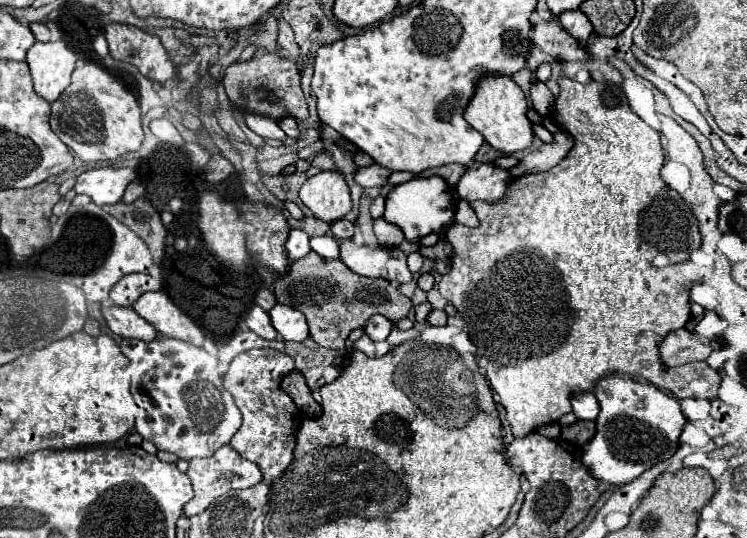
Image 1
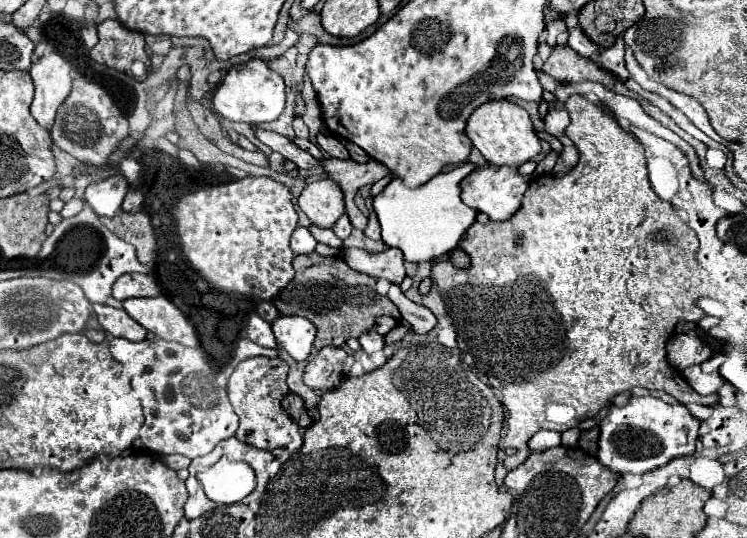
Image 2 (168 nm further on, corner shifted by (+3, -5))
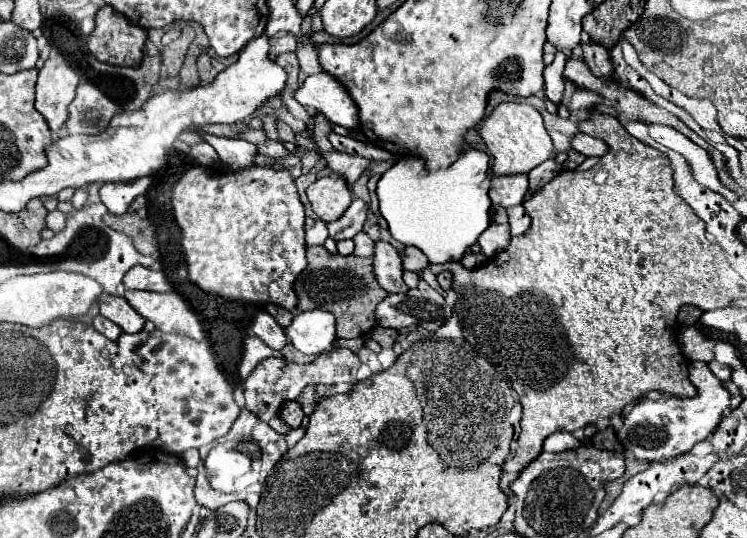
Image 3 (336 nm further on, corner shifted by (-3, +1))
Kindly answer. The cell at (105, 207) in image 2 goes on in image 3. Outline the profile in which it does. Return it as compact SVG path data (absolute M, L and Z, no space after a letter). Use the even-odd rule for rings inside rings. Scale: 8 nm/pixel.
M139 177L137 181L121 181L121 183L105 183L99 189L101 201L113 215L123 215L131 201L139 195L143 195L151 185L149 177Z

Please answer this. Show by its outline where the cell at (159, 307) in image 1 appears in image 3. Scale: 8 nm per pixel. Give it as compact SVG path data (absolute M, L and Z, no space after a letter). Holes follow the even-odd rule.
M125 291L129 305L147 321L155 323L159 331L179 333L193 339L205 339L203 327L193 313L193 309L175 291L155 293L155 291ZM189 323L195 323L189 327Z

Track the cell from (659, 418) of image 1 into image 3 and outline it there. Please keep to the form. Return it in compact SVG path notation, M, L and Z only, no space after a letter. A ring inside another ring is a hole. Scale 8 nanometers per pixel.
M693 362L689 367L691 383L697 387L697 395L691 399L667 397L661 401L641 399L633 405L633 409L623 417L623 425L617 433L621 445L633 453L637 461L661 461L665 457L681 455L693 449L695 443L707 439L719 421L723 419L723 411L729 407L731 395L725 393L723 383L709 371L707 363Z

